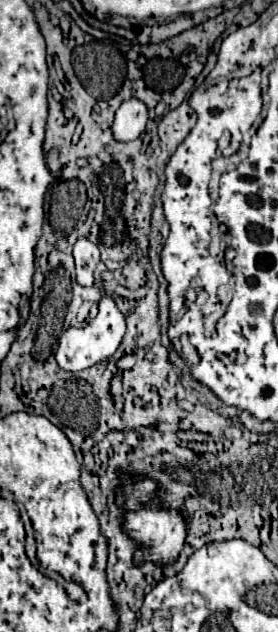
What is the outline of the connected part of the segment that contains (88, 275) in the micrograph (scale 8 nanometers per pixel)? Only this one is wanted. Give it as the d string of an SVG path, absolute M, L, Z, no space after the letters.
M79 238L73 246L73 258L75 258L75 268L77 268L77 282L81 286L91 286L95 280L93 278L95 266L99 264L97 245L86 238Z

